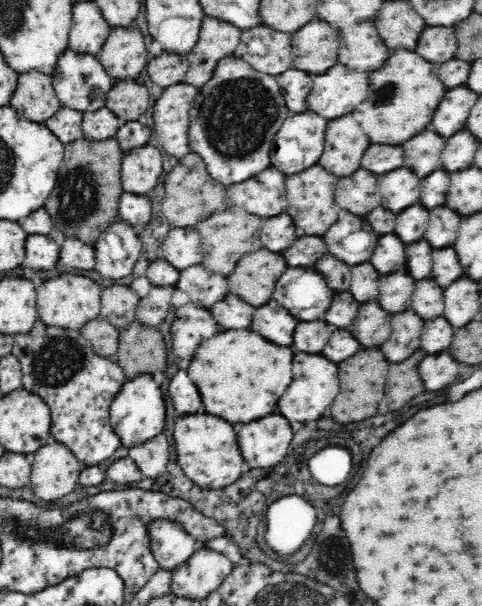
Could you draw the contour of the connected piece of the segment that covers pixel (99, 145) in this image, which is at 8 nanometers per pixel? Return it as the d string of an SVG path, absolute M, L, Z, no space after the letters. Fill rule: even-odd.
M83 138L65 146L63 165L59 169L55 186L44 206L51 217L51 224L55 230L63 232L64 238L77 238L93 247L107 229L113 228L121 221L120 202L126 191L122 183L123 159L123 151L119 148L115 138L101 142Z

